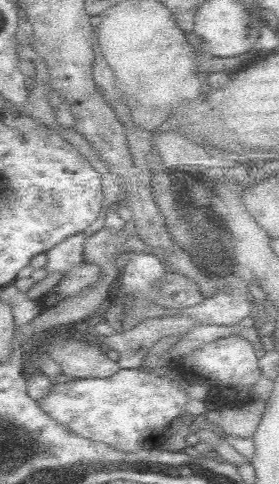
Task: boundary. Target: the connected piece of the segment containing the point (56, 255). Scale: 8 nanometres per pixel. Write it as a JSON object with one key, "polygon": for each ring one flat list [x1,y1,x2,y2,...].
{"polygon":[[84,233,73,234,59,242,52,250,47,252,45,269,49,274,60,272,63,276,70,268,81,264,84,261,83,246,87,237]]}

